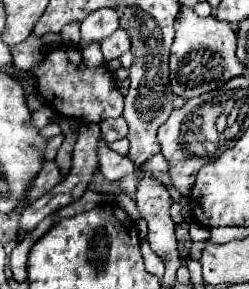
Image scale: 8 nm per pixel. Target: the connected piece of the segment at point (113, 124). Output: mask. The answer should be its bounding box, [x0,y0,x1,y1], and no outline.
[99,116,127,142]

